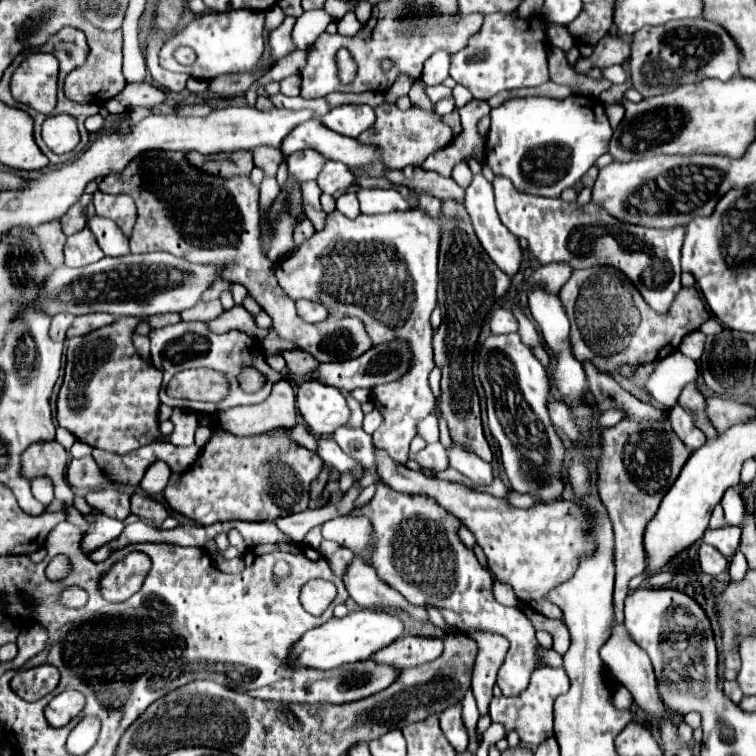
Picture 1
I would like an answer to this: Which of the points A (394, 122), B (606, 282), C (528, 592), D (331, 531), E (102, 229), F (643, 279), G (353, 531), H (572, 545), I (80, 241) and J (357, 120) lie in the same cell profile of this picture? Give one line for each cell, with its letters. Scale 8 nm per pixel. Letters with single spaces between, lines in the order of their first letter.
A
B
C H
D G
E
F
I
J

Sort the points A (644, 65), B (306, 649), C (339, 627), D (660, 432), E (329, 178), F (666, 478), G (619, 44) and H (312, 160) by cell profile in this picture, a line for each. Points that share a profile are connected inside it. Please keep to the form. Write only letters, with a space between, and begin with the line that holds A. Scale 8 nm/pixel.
A
B C
D F
E
G
H

